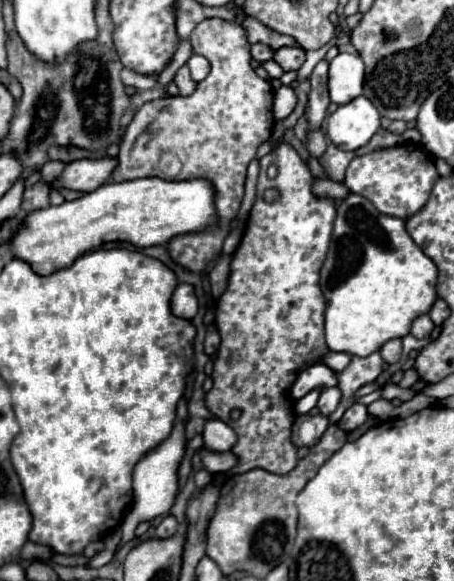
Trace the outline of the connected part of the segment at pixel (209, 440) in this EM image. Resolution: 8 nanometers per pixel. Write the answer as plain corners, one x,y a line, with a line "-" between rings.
210,419
204,425
202,437
204,437
204,447
210,451
230,451
232,445
236,443
234,431
220,419

